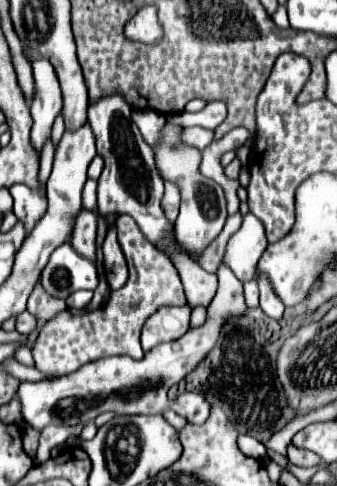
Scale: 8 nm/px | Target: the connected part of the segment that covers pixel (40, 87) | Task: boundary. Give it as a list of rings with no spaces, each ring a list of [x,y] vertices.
[[[35,59],[33,63],[35,75],[35,99],[31,103],[33,131],[31,141],[37,151],[41,151],[45,139],[51,137],[51,125],[61,111],[61,87],[55,75],[53,65],[47,59]]]

